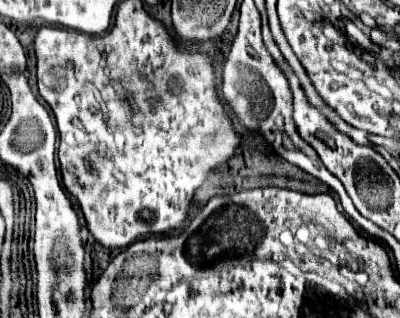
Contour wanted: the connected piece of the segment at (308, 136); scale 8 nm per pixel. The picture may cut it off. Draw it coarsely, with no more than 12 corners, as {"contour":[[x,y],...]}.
{"contour":[[293,91],[293,119],[299,135],[313,147],[313,129],[331,125],[313,115],[305,91]]}

